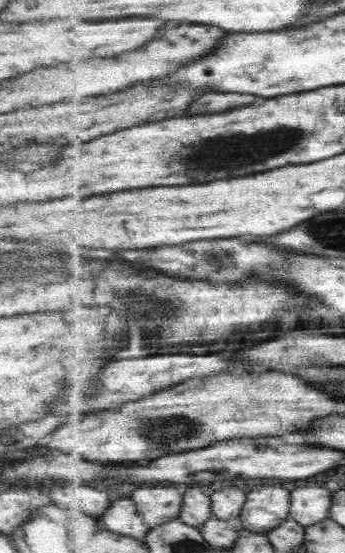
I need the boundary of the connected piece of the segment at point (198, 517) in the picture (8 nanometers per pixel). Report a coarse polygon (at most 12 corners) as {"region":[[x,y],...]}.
{"region":[[189,488],[180,518],[204,527],[214,516],[205,488]]}

